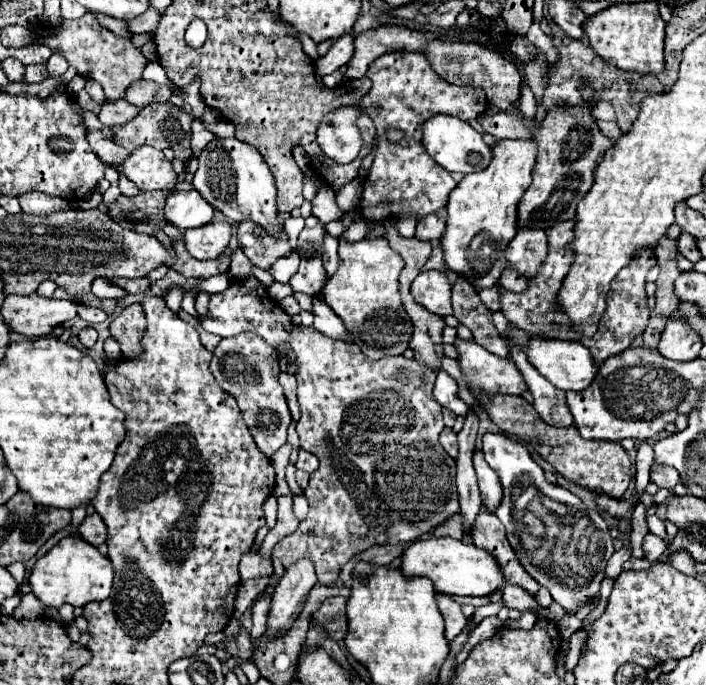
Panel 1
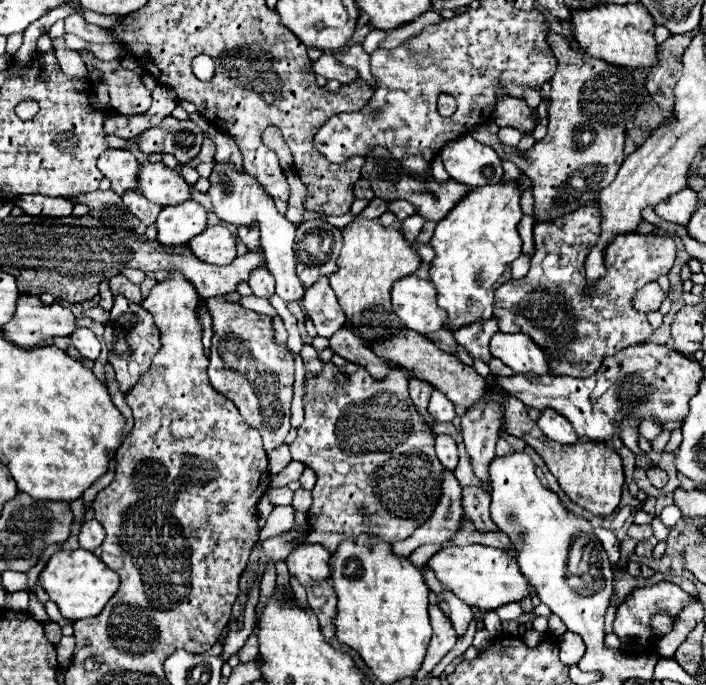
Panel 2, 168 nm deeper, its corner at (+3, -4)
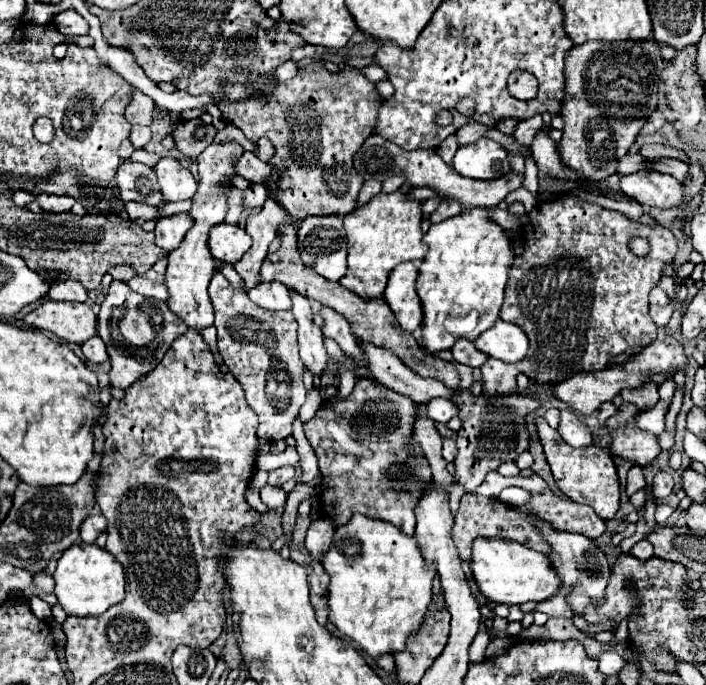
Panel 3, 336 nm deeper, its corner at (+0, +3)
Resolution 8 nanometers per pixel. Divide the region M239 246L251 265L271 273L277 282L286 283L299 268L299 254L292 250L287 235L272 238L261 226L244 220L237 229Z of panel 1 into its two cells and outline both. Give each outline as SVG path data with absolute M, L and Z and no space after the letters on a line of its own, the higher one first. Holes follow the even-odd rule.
M244 220L237 229L239 246L245 256L251 260L251 265L263 270L269 270L275 261L287 257L292 250L287 235L283 232L278 239L272 238L261 226L253 221Z
M291 252L287 257L281 257L275 261L274 266L268 270L271 276L277 282L286 283L289 281L293 274L296 274L296 269L299 268L300 259L297 252Z

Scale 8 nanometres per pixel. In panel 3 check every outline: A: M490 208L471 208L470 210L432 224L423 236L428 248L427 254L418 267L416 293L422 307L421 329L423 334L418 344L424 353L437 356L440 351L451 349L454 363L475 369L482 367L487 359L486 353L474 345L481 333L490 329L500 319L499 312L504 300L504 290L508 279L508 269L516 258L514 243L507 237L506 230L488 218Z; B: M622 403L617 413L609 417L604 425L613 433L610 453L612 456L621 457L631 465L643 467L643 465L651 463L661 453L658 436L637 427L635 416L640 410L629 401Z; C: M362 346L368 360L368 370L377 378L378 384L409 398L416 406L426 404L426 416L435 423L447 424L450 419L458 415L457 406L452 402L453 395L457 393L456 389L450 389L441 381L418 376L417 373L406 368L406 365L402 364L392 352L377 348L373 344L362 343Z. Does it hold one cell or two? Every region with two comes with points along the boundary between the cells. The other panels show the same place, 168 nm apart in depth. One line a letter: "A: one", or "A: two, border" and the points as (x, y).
A: two, border (473, 342), (467, 339), (459, 339), (452, 347), (452, 350)
B: one
C: two, border (451, 400), (438, 396), (426, 404)

